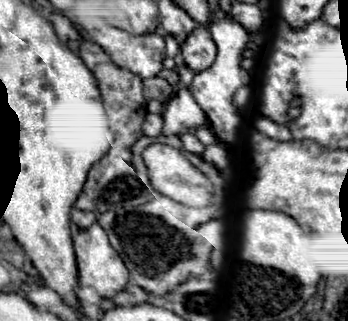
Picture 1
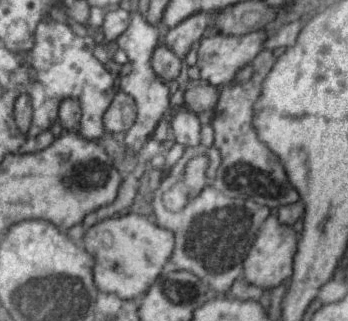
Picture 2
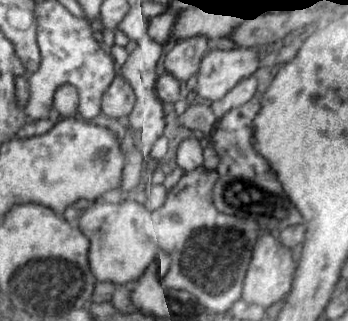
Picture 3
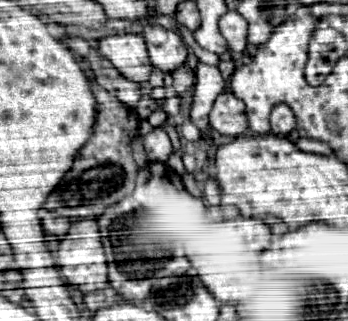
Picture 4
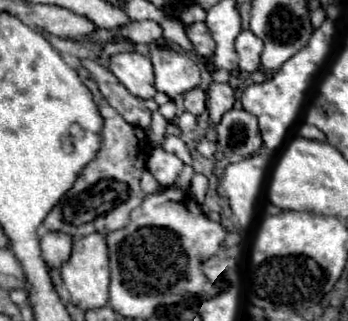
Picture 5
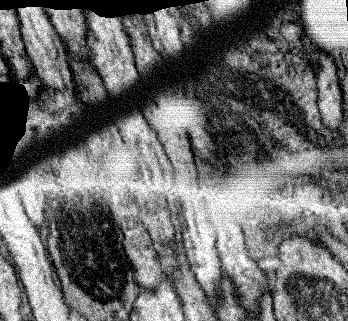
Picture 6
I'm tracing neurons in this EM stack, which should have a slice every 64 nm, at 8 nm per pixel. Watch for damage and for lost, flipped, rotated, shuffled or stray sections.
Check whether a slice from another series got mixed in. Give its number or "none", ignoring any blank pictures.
6

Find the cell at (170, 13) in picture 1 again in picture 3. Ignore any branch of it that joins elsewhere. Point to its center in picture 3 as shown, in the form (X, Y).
(182, 60)

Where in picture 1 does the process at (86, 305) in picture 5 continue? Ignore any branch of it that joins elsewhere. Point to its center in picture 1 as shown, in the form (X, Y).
(99, 266)

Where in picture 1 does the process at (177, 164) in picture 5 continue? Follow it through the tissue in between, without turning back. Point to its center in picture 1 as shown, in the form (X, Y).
(183, 113)

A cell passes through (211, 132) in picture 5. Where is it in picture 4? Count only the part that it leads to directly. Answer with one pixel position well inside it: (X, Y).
(209, 83)

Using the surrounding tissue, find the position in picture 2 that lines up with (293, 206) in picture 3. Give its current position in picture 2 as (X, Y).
(292, 190)

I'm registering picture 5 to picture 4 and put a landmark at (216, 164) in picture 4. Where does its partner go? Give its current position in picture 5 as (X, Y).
(233, 183)

